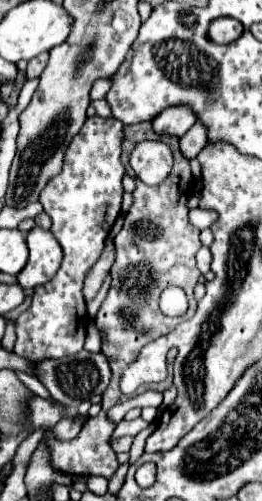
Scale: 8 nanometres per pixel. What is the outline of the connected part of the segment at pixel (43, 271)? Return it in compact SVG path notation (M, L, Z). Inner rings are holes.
M40 227L30 229L26 241L30 249L30 259L22 273L18 273L18 283L24 289L32 289L50 281L56 275L62 263L62 249L50 231Z

